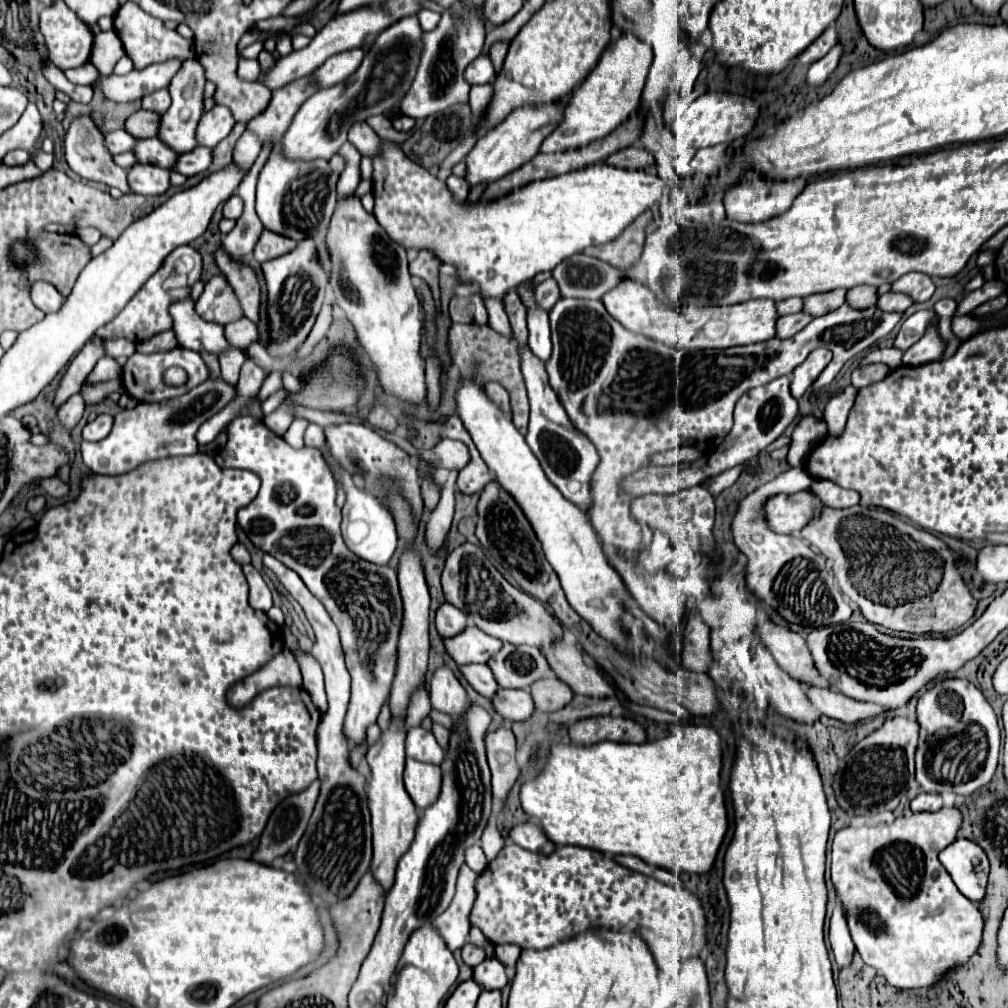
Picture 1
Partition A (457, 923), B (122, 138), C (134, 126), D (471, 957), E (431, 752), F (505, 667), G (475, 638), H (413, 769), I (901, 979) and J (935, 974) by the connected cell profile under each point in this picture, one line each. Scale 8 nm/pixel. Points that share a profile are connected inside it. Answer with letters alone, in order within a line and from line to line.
A
B
C
D
E
F
G
H
I J

